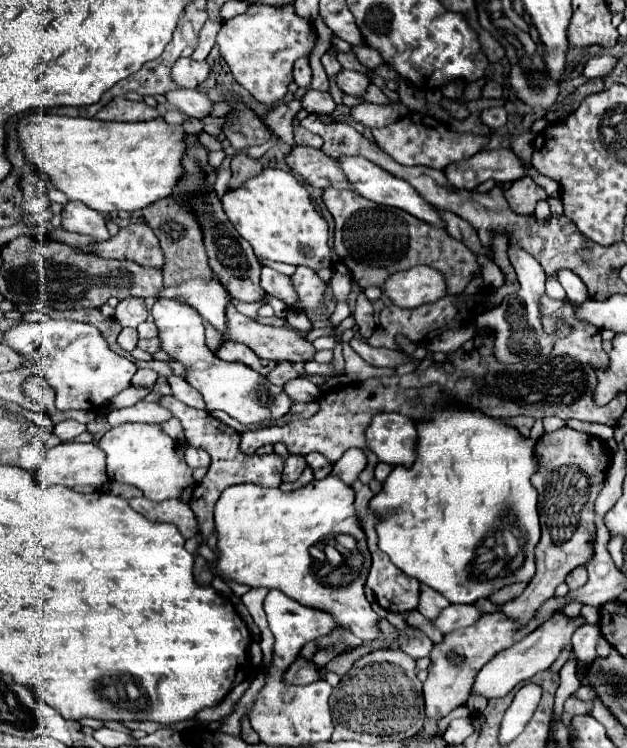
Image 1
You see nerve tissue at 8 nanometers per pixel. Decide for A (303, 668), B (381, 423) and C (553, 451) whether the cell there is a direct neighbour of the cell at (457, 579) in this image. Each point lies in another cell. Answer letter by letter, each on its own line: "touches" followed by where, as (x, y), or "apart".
A: apart
B: touches (415, 450)
C: touches (537, 510)

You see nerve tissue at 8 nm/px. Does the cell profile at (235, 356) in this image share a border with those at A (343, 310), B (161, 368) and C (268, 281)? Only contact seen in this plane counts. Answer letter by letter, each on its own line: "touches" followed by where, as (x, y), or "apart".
A: apart
B: apart
C: apart

